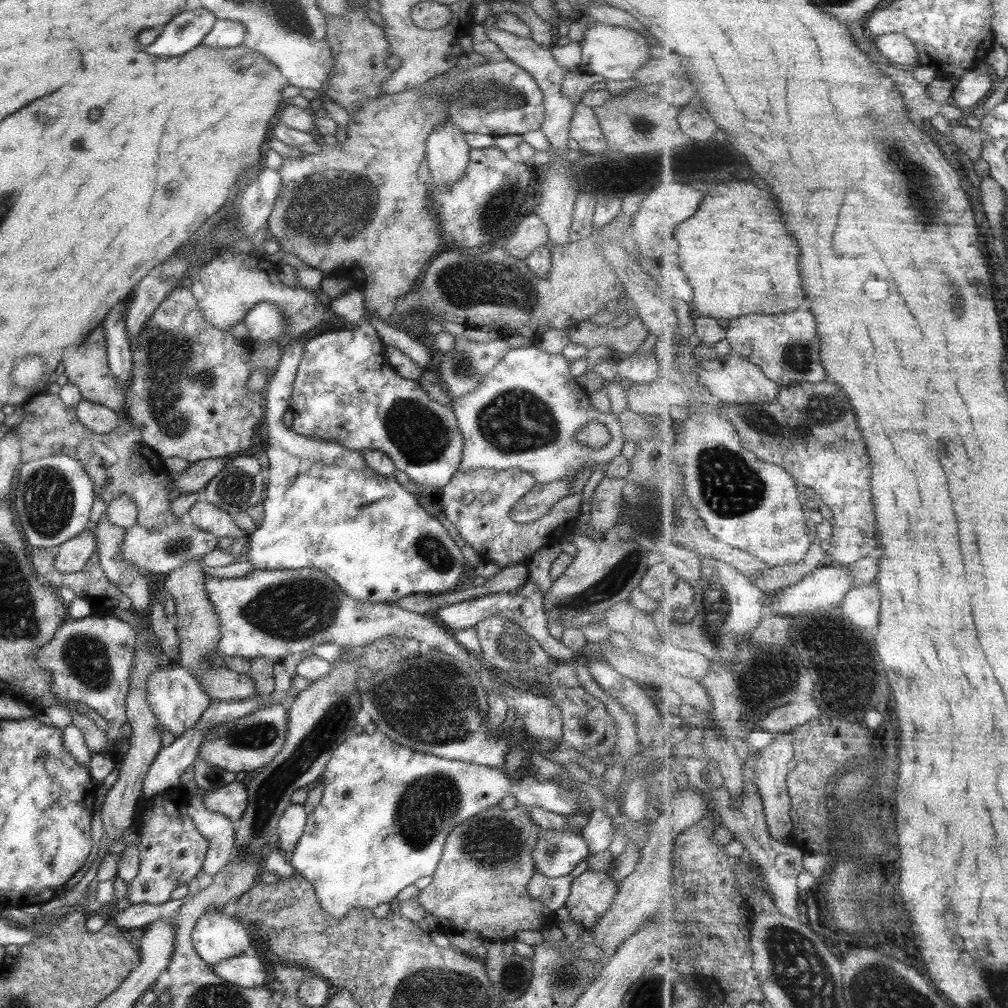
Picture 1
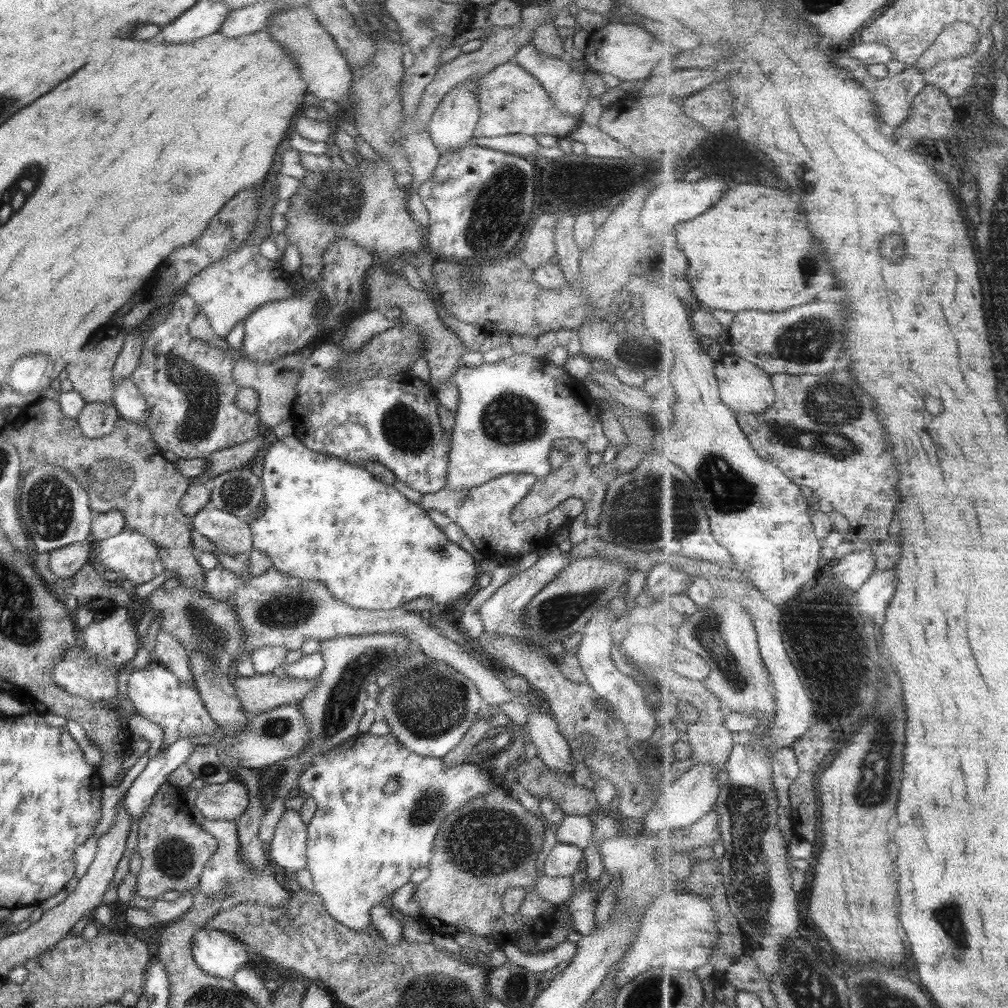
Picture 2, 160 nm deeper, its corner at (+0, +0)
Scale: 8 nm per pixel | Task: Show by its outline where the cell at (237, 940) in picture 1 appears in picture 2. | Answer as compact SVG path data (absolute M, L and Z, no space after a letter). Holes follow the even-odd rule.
M197 929L190 942L195 964L211 978L230 980L252 955L236 938L218 930Z

